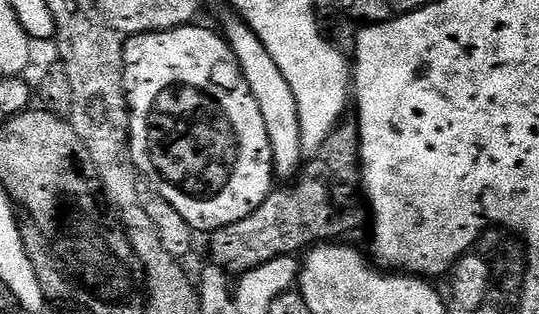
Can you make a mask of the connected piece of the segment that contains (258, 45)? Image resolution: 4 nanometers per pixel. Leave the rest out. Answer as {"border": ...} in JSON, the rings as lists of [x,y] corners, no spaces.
{"border":[[[232,17],[227,23],[225,38],[237,57],[239,67],[243,71],[253,97],[257,97],[257,105],[261,105],[261,115],[265,117],[269,141],[273,145],[275,174],[280,180],[291,178],[294,180],[300,174],[299,162],[305,154],[303,134],[297,113],[297,97],[293,97],[293,89],[289,89],[289,81],[285,81],[281,69],[277,67],[277,61],[273,61],[273,57],[269,55],[269,49],[260,41],[257,33],[248,23],[238,17]]]}

